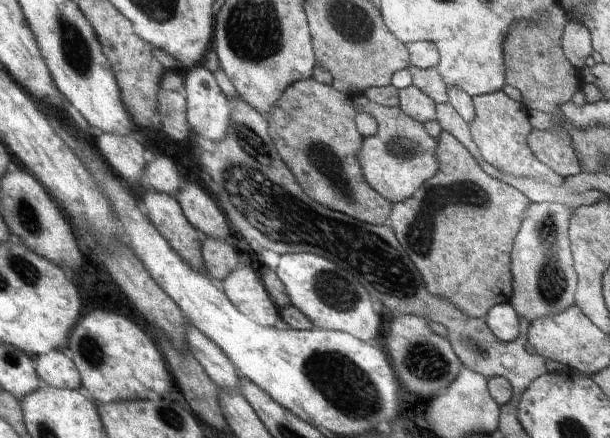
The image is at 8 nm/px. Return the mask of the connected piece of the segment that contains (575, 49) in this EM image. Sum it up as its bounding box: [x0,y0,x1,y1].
[562,21,593,70]

